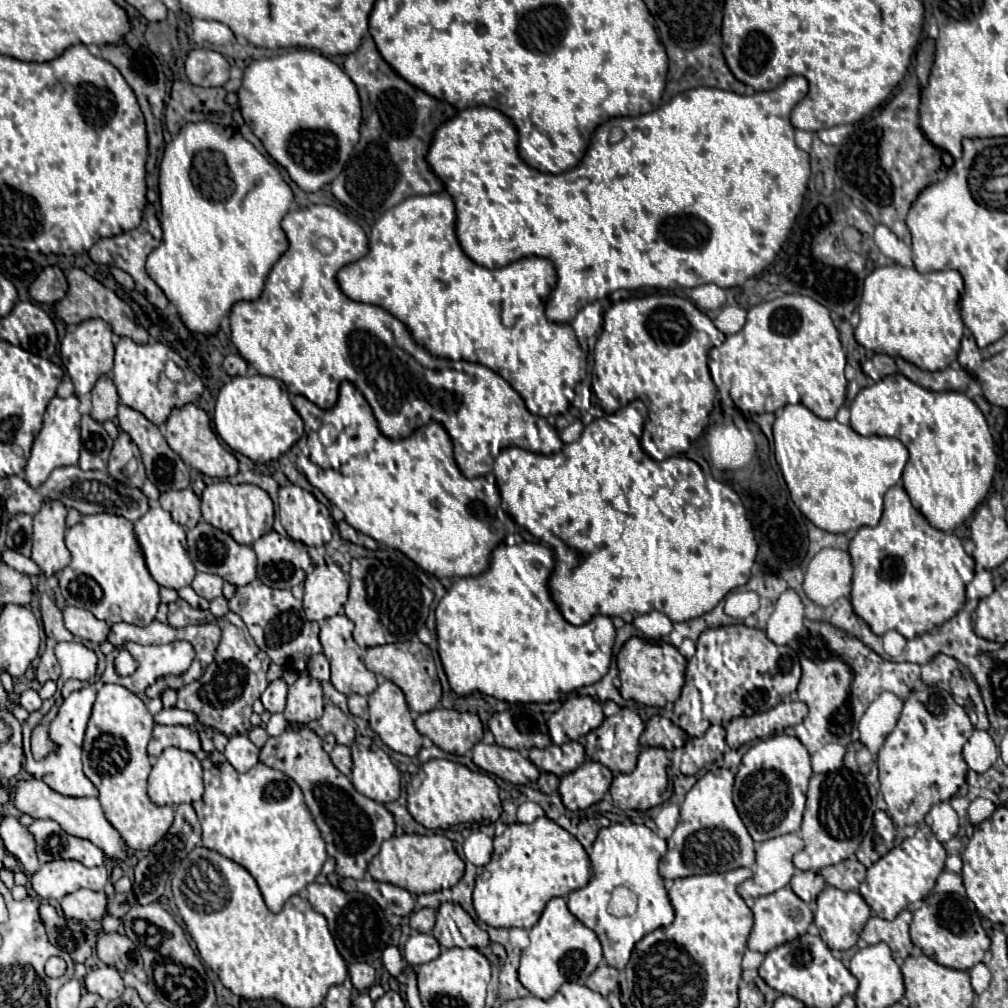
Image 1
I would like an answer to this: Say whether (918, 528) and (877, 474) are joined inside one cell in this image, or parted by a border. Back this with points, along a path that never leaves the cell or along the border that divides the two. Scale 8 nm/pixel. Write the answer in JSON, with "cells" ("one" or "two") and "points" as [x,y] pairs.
{"cells":"two","points":[[853,533],[862,526],[875,526],[878,524],[883,514],[883,499],[886,492],[896,486],[896,484],[901,483]]}

